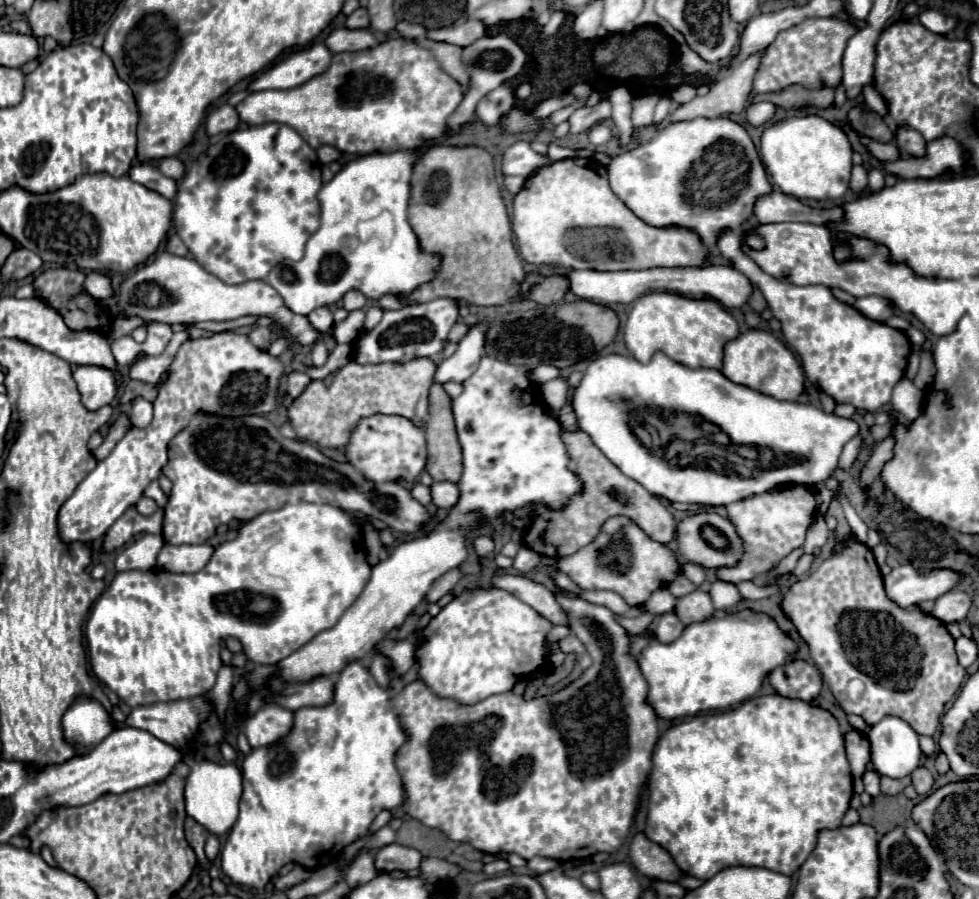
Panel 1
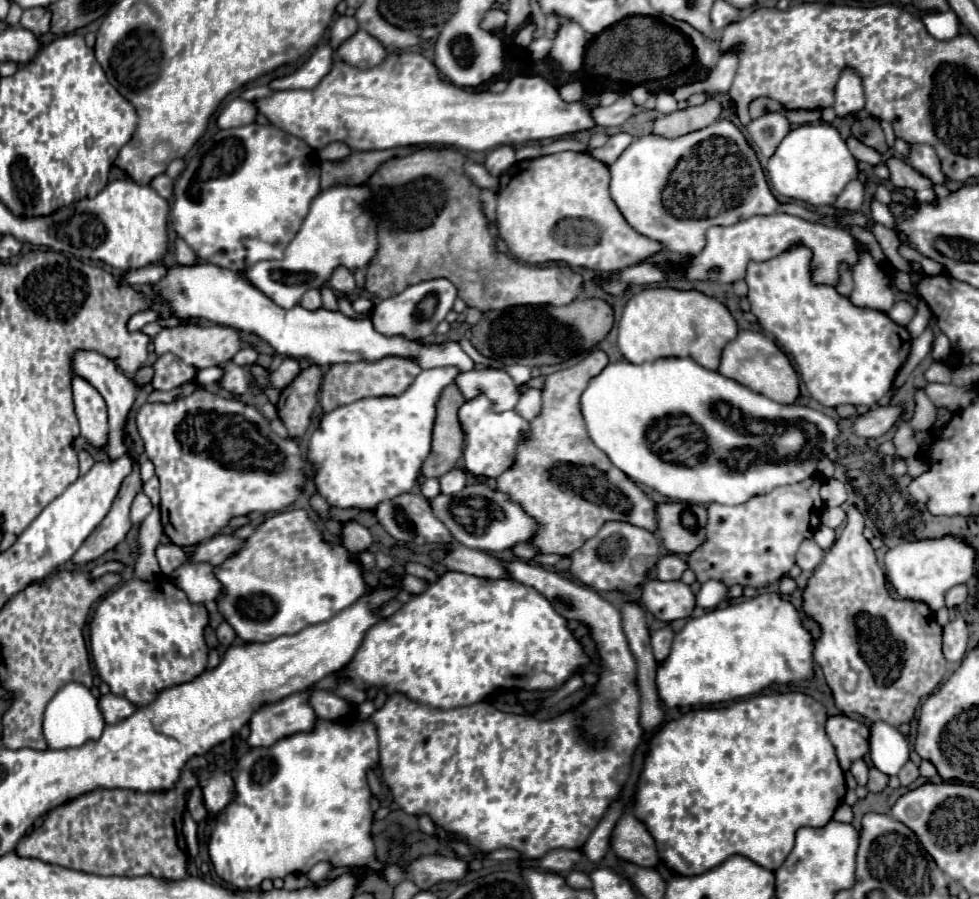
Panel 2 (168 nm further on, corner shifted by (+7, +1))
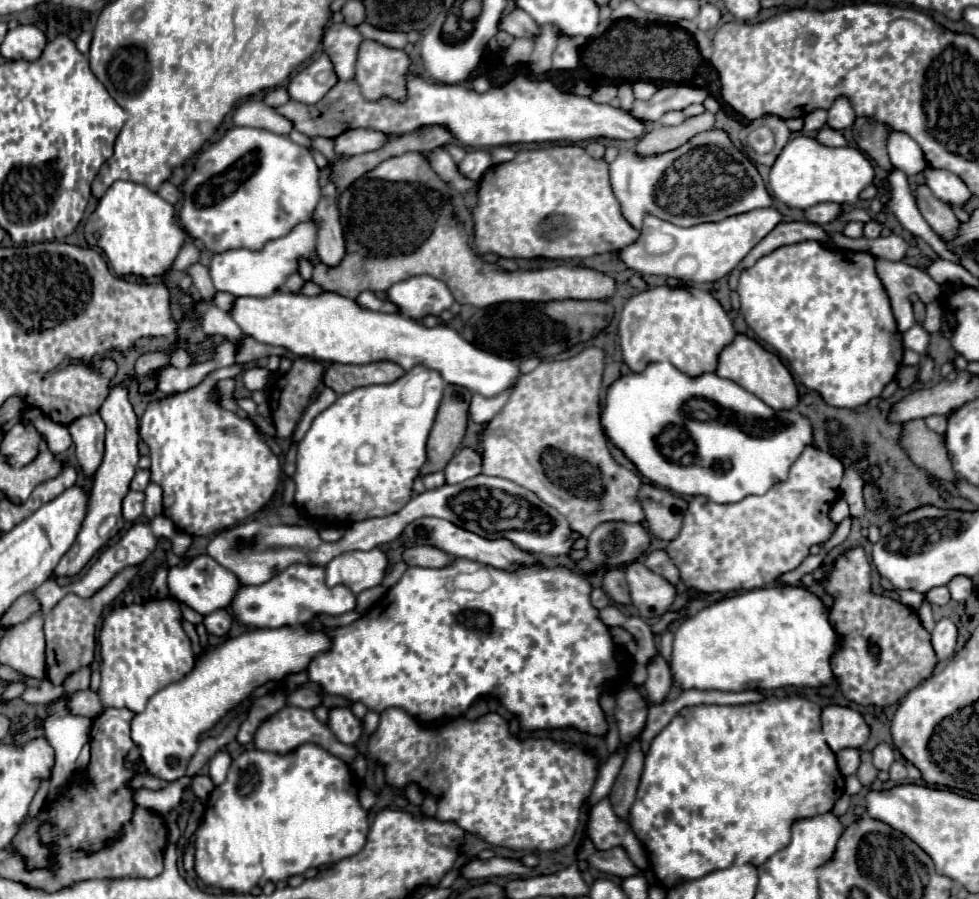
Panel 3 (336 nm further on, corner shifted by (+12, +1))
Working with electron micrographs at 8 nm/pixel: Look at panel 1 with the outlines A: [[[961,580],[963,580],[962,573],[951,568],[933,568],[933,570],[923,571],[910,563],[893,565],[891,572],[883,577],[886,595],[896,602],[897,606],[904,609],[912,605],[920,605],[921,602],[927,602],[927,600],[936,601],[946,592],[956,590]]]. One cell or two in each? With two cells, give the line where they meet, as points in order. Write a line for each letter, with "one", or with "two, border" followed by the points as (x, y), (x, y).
A: one

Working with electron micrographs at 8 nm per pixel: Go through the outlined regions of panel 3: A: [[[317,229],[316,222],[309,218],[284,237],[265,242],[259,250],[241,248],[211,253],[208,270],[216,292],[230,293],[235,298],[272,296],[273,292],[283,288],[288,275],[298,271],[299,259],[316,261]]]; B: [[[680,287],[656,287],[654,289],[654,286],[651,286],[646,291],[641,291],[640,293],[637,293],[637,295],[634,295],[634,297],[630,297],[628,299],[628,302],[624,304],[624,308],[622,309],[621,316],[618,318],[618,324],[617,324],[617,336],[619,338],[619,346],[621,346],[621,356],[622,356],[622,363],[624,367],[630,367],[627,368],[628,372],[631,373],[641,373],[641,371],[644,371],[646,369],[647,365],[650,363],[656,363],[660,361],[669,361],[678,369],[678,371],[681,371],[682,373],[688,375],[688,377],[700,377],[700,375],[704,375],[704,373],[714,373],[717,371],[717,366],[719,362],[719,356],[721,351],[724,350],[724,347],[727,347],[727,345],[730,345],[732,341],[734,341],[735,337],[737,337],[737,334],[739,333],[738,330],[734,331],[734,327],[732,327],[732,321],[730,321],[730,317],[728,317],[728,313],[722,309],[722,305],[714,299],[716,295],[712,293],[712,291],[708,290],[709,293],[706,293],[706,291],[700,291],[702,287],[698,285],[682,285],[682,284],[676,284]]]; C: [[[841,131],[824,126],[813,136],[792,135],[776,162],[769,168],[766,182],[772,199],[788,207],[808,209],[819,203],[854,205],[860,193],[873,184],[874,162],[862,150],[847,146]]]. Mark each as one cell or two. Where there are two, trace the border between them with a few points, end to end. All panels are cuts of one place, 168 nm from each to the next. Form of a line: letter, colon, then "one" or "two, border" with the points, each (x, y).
A: one
B: one
C: two, border (812, 136), (828, 146), (846, 146)

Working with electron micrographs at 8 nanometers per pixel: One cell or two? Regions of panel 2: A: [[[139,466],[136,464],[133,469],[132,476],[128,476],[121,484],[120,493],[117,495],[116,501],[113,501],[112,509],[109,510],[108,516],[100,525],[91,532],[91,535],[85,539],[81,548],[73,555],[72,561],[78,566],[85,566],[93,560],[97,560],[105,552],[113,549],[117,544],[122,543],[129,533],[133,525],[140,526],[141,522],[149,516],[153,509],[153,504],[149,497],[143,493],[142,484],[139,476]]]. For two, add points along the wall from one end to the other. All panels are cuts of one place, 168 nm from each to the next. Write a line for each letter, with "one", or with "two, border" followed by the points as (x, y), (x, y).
A: two, border (142, 490), (134, 497), (129, 509), (129, 517), (134, 524)

